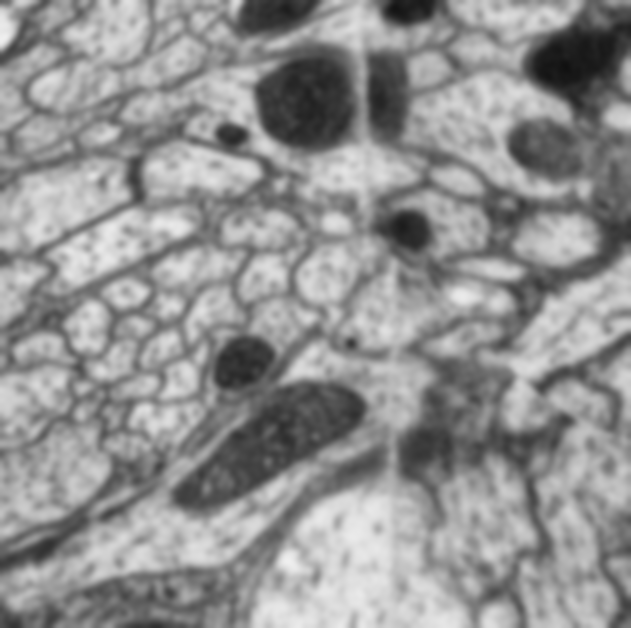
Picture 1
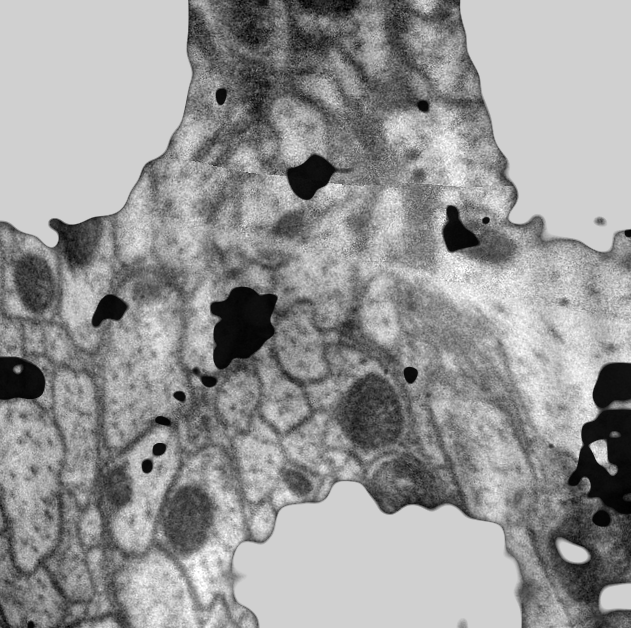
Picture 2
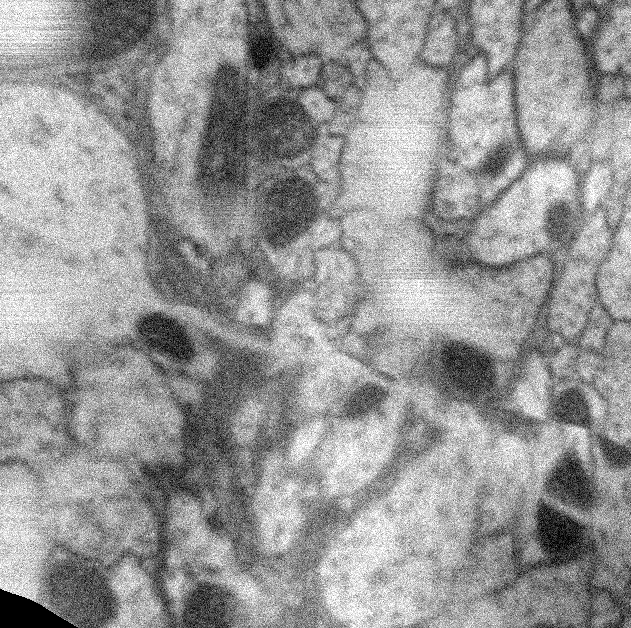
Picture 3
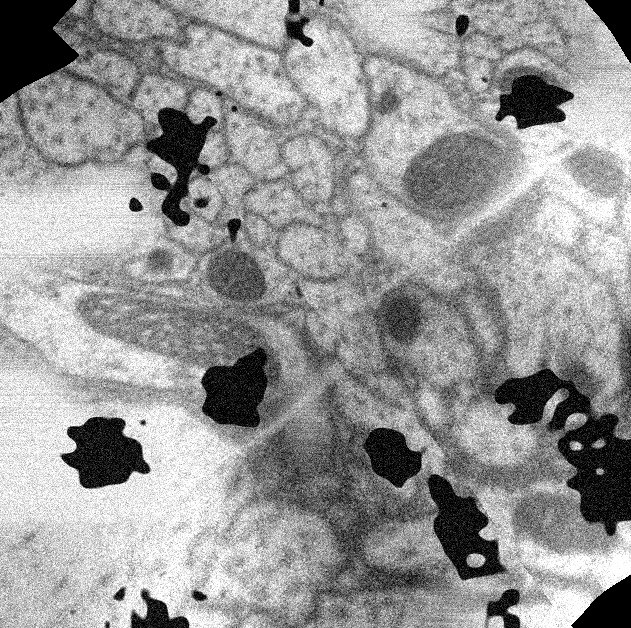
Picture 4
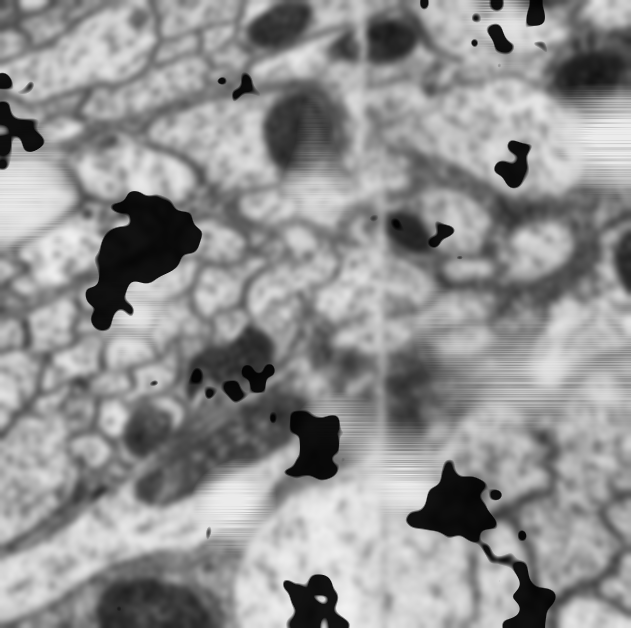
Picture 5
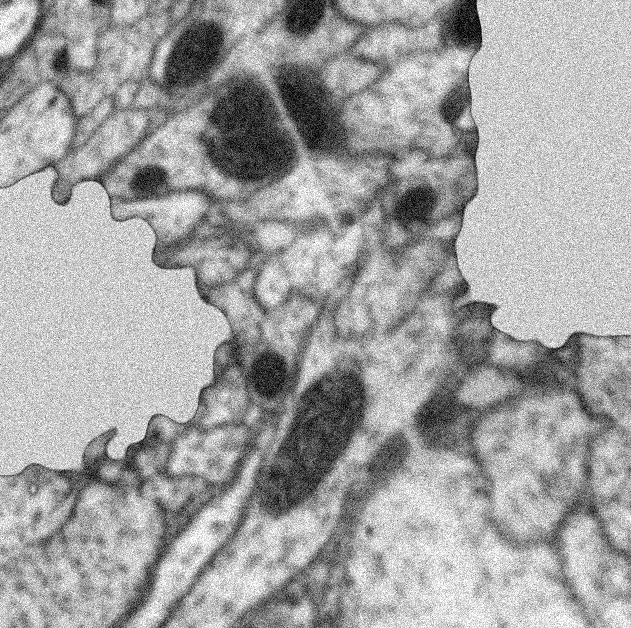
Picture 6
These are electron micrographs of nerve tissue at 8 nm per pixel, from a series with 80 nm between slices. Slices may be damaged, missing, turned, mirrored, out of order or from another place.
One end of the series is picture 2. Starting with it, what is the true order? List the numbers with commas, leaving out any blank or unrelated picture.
2, 3, 5, 4, 1, 6

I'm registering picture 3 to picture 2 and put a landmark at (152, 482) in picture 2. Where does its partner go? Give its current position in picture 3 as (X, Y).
(524, 203)

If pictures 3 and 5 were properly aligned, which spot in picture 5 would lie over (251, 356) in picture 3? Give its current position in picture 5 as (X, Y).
(393, 368)

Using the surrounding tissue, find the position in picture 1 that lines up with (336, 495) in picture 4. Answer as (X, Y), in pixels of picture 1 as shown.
(477, 410)

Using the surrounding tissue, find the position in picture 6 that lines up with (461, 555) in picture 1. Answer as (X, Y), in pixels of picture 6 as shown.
(526, 478)

